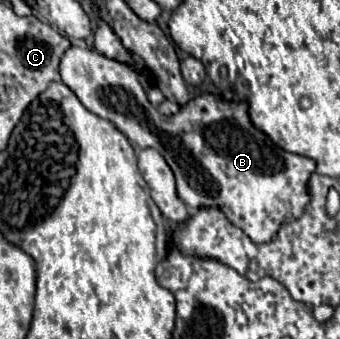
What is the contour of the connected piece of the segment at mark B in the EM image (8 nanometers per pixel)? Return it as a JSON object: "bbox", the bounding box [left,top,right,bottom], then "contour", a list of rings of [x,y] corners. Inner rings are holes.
{"bbox":[59,46,315,242],"contour":[[[71,46],[63,54],[59,62],[59,74],[63,84],[73,90],[73,94],[89,112],[113,122],[133,144],[141,148],[155,148],[167,160],[177,180],[177,194],[187,206],[191,206],[193,210],[201,206],[219,206],[223,214],[253,242],[269,242],[285,220],[301,216],[303,208],[307,206],[307,180],[315,172],[315,162],[311,158],[291,154],[275,146],[261,130],[251,124],[245,102],[235,104],[215,98],[211,94],[203,94],[183,106],[179,114],[165,116],[147,100],[147,94],[139,84],[137,74],[127,64],[109,60],[95,50],[77,46]]]}

